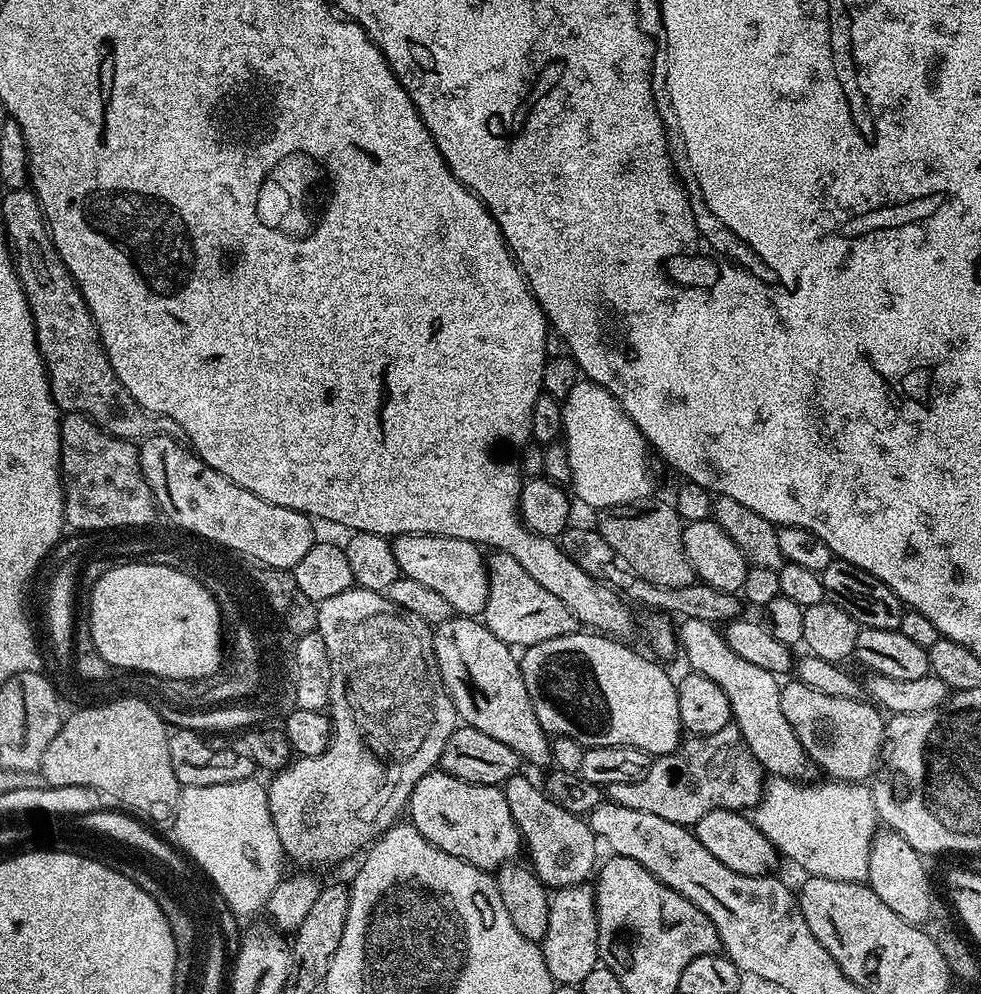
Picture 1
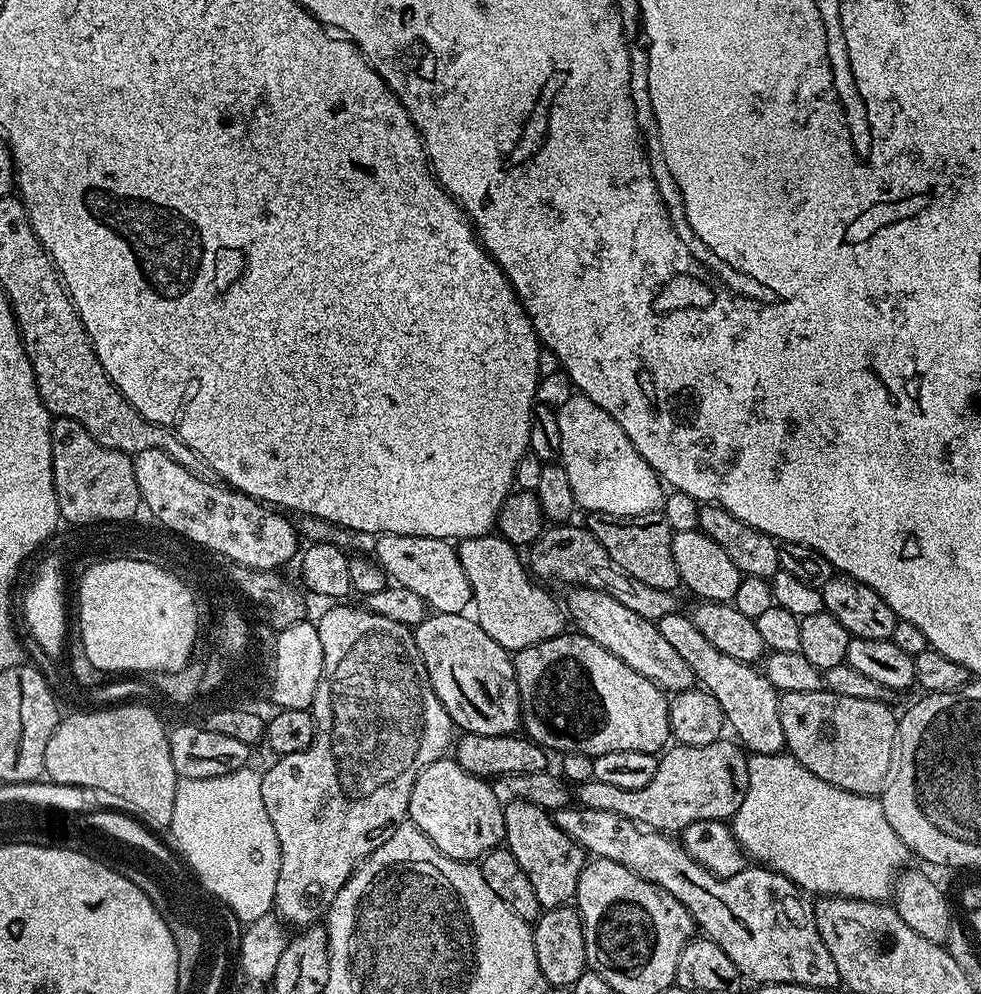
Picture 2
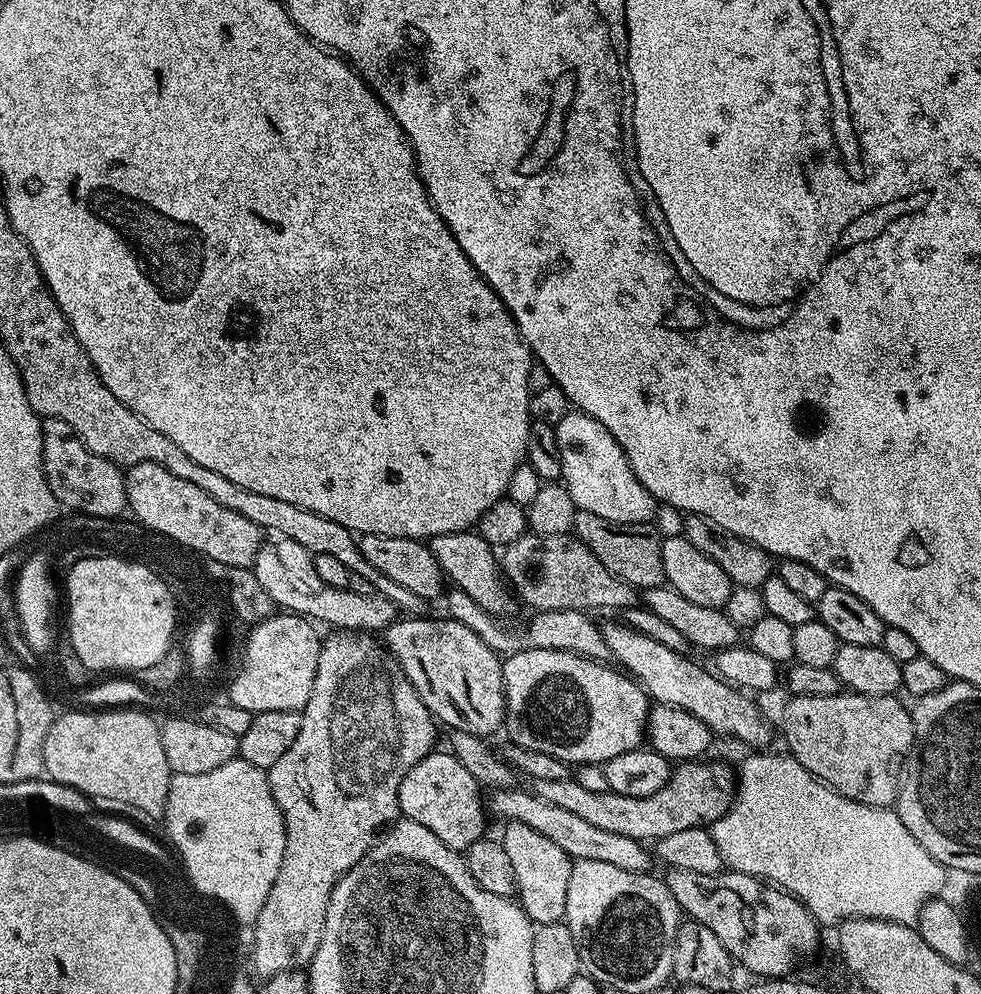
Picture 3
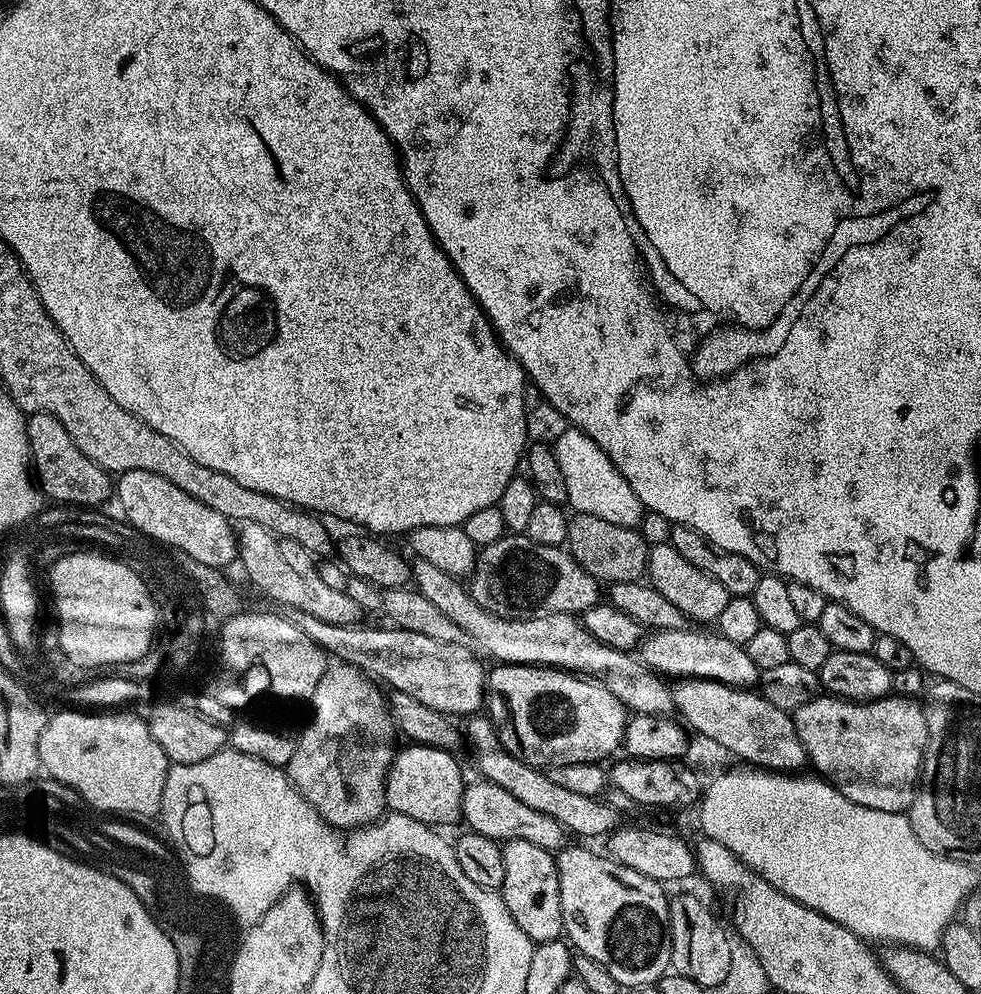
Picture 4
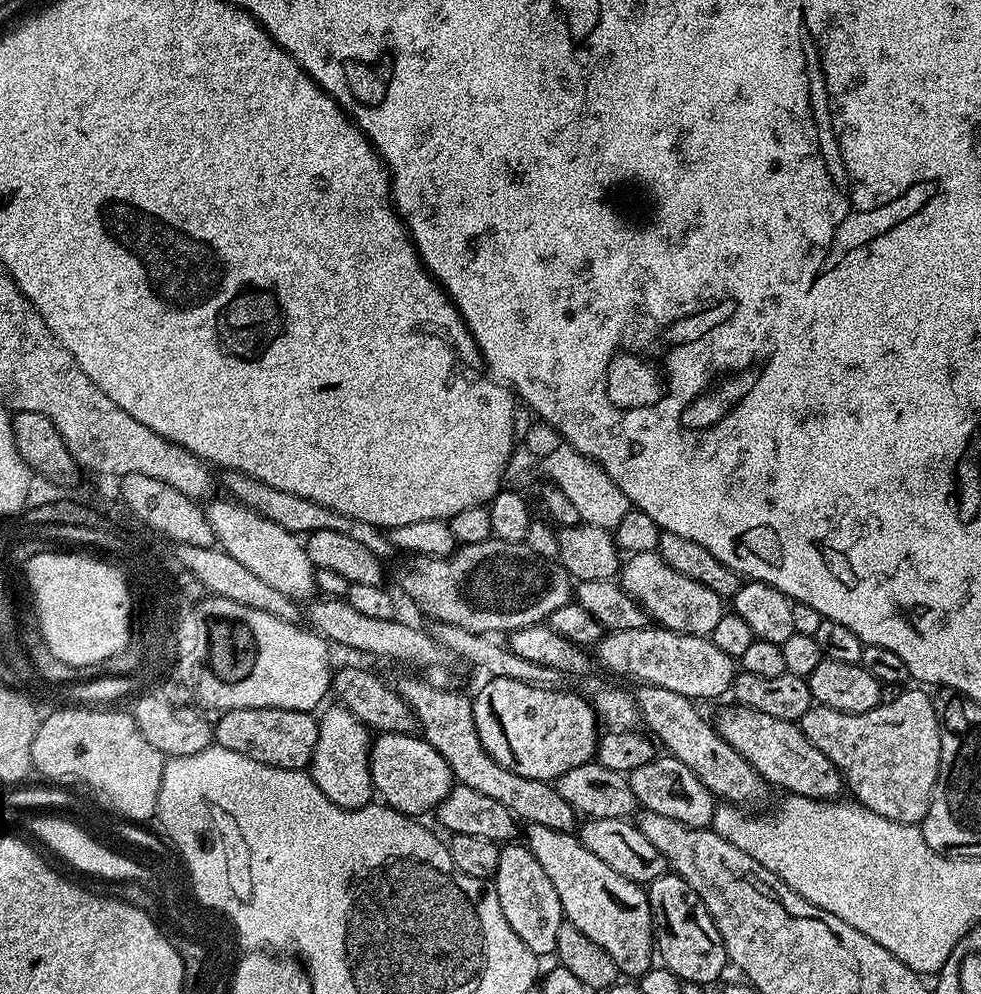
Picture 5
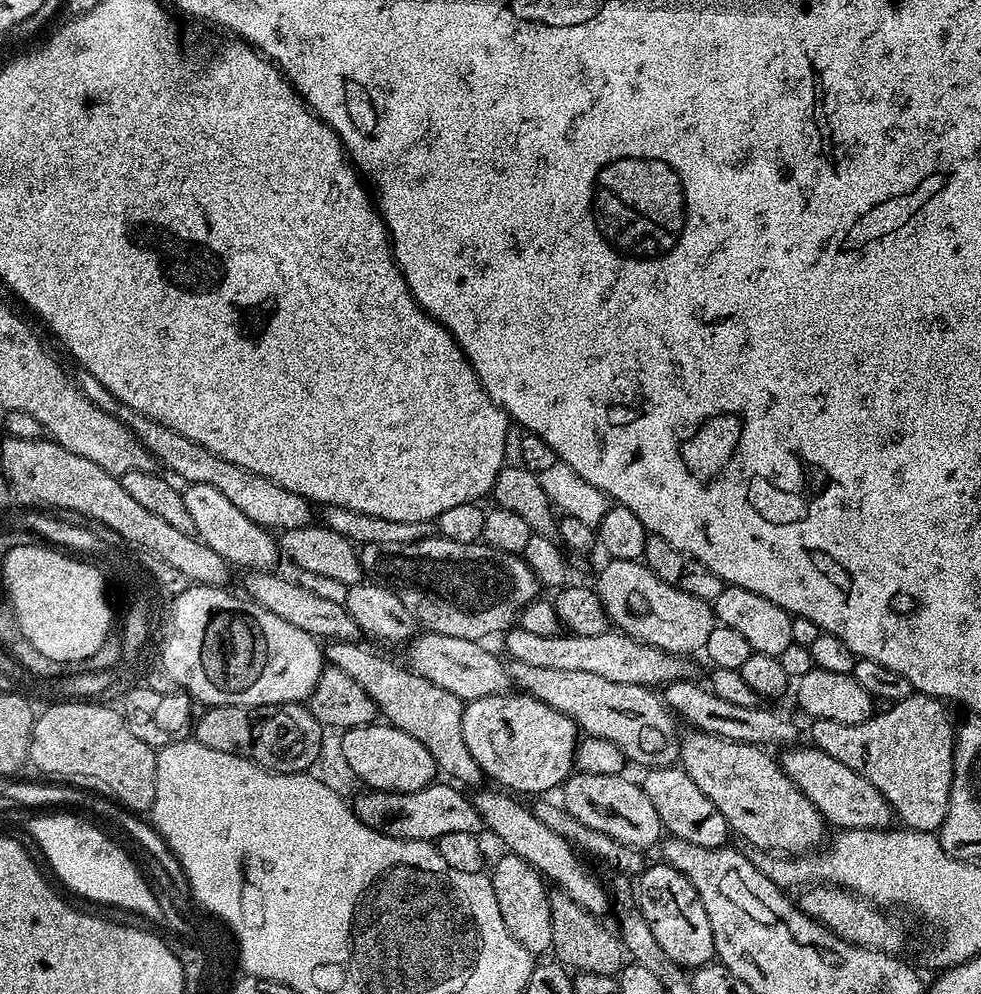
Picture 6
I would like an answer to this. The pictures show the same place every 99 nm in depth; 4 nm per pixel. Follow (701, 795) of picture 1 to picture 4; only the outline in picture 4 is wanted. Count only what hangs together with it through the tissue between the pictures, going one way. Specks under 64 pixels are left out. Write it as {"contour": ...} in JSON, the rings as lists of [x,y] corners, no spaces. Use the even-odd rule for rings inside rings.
{"contour":[[[473,714],[467,717],[466,724],[468,724],[466,740],[467,743],[468,740],[472,743],[472,756],[476,759],[477,770],[480,771],[477,773],[483,779],[494,782],[494,786],[502,786],[502,790],[510,790],[510,794],[514,794],[514,798],[518,798],[518,802],[522,802],[525,806],[539,810],[542,814],[550,814],[550,818],[554,818],[554,822],[561,824],[573,837],[600,836],[600,838],[604,838],[615,828],[621,827],[622,814],[611,803],[603,804],[603,799],[595,796],[574,794],[574,790],[566,790],[566,786],[558,786],[558,782],[554,782],[554,778],[550,778],[547,771],[538,769],[533,764],[528,764],[526,761],[518,759],[514,754],[510,754],[510,750],[506,750],[506,746],[502,746],[500,736],[496,733],[495,723],[487,715]]]}

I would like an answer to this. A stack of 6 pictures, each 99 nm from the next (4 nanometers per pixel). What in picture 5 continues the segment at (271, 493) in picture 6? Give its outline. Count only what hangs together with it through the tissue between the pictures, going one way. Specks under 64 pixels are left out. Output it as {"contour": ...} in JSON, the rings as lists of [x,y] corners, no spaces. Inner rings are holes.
{"contour":[[[225,471],[222,476],[222,488],[237,504],[262,514],[262,518],[270,518],[282,526],[282,530],[290,530],[294,535],[303,537],[318,530],[334,530],[338,534],[346,534],[346,538],[354,538],[354,542],[362,542],[370,554],[374,554],[381,562],[395,561],[398,550],[394,542],[390,542],[387,531],[370,522],[362,522],[362,518],[350,518],[346,514],[338,514],[318,502],[310,502],[310,498],[302,498],[298,494],[286,494],[286,490],[274,490],[274,486],[266,486],[266,482],[258,482],[254,477],[241,472]]]}

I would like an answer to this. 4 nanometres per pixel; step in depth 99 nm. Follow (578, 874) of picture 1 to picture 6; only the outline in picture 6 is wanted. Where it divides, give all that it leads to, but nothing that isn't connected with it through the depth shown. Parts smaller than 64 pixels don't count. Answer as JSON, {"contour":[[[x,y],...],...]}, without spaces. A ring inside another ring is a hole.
{"contour":[[[511,854],[504,857],[490,868],[494,898],[498,898],[498,910],[502,910],[502,922],[506,922],[506,930],[526,946],[533,954],[548,952],[552,947],[552,931],[550,930],[550,888],[540,872],[530,866],[522,858]]]}

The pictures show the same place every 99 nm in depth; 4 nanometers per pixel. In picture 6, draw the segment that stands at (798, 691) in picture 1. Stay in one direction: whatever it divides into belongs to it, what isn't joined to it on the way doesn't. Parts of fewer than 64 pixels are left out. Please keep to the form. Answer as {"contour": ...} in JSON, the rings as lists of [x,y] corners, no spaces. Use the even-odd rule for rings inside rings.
{"contour":[[[913,694],[905,700],[897,700],[887,714],[878,714],[866,722],[847,724],[846,722],[830,722],[829,720],[812,720],[812,740],[815,747],[820,748],[830,758],[838,758],[842,766],[850,766],[870,786],[874,786],[886,798],[892,807],[895,819],[901,820],[905,829],[914,832],[935,833],[942,826],[948,809],[952,771],[954,770],[954,746],[956,745],[956,728],[954,720],[948,717],[945,701],[934,696]]]}

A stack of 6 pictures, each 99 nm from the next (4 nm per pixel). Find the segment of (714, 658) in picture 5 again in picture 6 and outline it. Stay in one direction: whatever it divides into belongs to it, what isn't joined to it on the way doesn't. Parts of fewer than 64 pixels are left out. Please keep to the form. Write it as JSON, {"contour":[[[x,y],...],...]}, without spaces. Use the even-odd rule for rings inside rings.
{"contour":[[[513,626],[503,633],[502,640],[505,650],[509,652],[507,655],[518,662],[526,662],[529,666],[549,667],[550,670],[583,670],[590,674],[599,674],[609,682],[663,686],[673,684],[675,680],[691,680],[694,676],[691,664],[693,661],[689,657],[644,644],[619,630],[581,636],[541,636]]]}

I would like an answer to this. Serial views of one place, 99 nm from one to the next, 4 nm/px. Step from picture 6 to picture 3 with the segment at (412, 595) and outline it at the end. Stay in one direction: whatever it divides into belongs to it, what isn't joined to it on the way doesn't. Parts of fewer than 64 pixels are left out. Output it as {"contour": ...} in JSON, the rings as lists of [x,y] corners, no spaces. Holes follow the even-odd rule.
{"contour":[[[526,534],[502,549],[498,556],[501,573],[515,599],[536,612],[578,610],[591,613],[592,608],[637,607],[638,592],[625,580],[619,580],[575,534],[537,536]]]}

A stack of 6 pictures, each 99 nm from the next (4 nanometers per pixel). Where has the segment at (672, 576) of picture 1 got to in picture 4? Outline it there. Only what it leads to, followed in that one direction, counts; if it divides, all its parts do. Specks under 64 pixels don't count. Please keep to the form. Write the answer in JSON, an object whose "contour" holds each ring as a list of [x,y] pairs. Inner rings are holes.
{"contour":[[[577,512],[569,519],[566,547],[578,566],[582,566],[582,570],[609,585],[639,580],[648,571],[650,545],[644,541],[644,535],[635,527],[614,525],[590,513]]]}

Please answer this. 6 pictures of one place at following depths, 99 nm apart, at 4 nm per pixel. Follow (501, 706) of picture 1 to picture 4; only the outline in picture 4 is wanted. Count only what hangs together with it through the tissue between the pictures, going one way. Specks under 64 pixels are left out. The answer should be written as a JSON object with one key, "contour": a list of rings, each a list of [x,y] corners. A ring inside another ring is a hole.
{"contour":[[[291,610],[290,619],[294,626],[298,626],[298,630],[302,630],[302,634],[306,634],[306,638],[310,638],[310,642],[318,645],[333,661],[360,668],[377,681],[385,685],[388,683],[389,689],[410,694],[410,698],[418,698],[418,702],[430,706],[430,710],[438,710],[453,718],[467,718],[485,707],[486,668],[480,665],[479,658],[464,644],[437,642],[434,638],[426,638],[426,634],[414,634],[410,630],[395,626],[364,628],[363,623],[338,626],[322,622],[322,618],[306,614],[306,610]]]}

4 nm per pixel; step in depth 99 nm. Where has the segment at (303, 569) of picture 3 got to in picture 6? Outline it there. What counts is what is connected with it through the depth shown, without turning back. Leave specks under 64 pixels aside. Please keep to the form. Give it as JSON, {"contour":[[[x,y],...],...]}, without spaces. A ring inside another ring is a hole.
{"contour":[[[189,484],[183,489],[186,511],[194,521],[194,533],[205,544],[214,550],[214,554],[222,554],[229,566],[240,567],[240,570],[266,572],[275,569],[276,563],[282,560],[282,553],[277,537],[269,529],[258,526],[230,502],[222,494],[222,490],[214,490],[214,486]]]}

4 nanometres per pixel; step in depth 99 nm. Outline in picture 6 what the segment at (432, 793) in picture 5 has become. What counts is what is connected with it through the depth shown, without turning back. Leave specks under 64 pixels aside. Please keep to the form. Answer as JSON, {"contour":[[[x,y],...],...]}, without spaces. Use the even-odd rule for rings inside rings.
{"contour":[[[373,722],[366,726],[349,728],[340,740],[340,752],[348,768],[360,780],[365,780],[369,789],[378,792],[413,792],[422,790],[437,779],[438,769],[430,750],[422,746],[410,734],[392,727],[387,722]]]}

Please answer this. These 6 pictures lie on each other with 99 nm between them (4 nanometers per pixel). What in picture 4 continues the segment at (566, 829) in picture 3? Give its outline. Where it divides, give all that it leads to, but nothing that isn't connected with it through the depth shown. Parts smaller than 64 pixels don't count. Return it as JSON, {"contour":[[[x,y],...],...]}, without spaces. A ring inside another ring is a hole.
{"contour":[[[483,778],[469,783],[464,790],[460,815],[467,831],[486,834],[491,840],[521,840],[522,842],[534,842],[534,846],[542,846],[542,850],[556,854],[561,848],[567,848],[570,844],[569,833],[550,814],[542,814],[539,810],[533,810],[525,806],[510,794],[510,790],[502,790],[502,786],[494,786],[494,782]]]}

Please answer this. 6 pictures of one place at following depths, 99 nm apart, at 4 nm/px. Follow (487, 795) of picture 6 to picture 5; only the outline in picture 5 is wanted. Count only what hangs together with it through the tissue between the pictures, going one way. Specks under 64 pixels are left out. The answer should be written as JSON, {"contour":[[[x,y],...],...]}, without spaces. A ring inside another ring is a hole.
{"contour":[[[537,824],[527,825],[528,837],[526,843],[534,858],[538,858],[538,863],[542,865],[542,870],[546,870],[546,875],[550,882],[554,882],[554,890],[558,890],[558,898],[562,898],[562,910],[567,923],[574,925],[590,942],[598,942],[610,958],[614,958],[617,969],[624,972],[625,977],[638,978],[642,973],[648,971],[654,964],[654,917],[650,910],[648,893],[641,885],[636,884],[630,878],[618,874],[618,870],[610,870],[602,858],[590,854],[586,846],[582,846],[579,835],[572,832],[559,832],[550,830],[546,826]]]}

